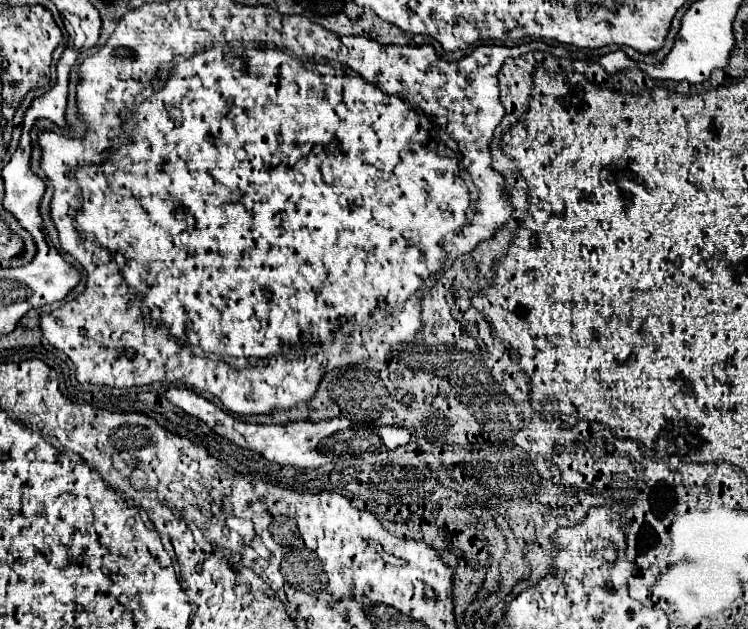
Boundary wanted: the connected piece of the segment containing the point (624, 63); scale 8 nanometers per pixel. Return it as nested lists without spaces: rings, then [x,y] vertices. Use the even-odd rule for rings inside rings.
[[[608,52],[608,54],[604,54],[604,56],[600,56],[600,60],[598,60],[598,64],[604,68],[604,72],[608,74],[608,76],[612,76],[612,74],[620,74],[620,72],[624,72],[624,70],[628,70],[628,68],[634,68],[634,62],[624,54],[624,52]]]

